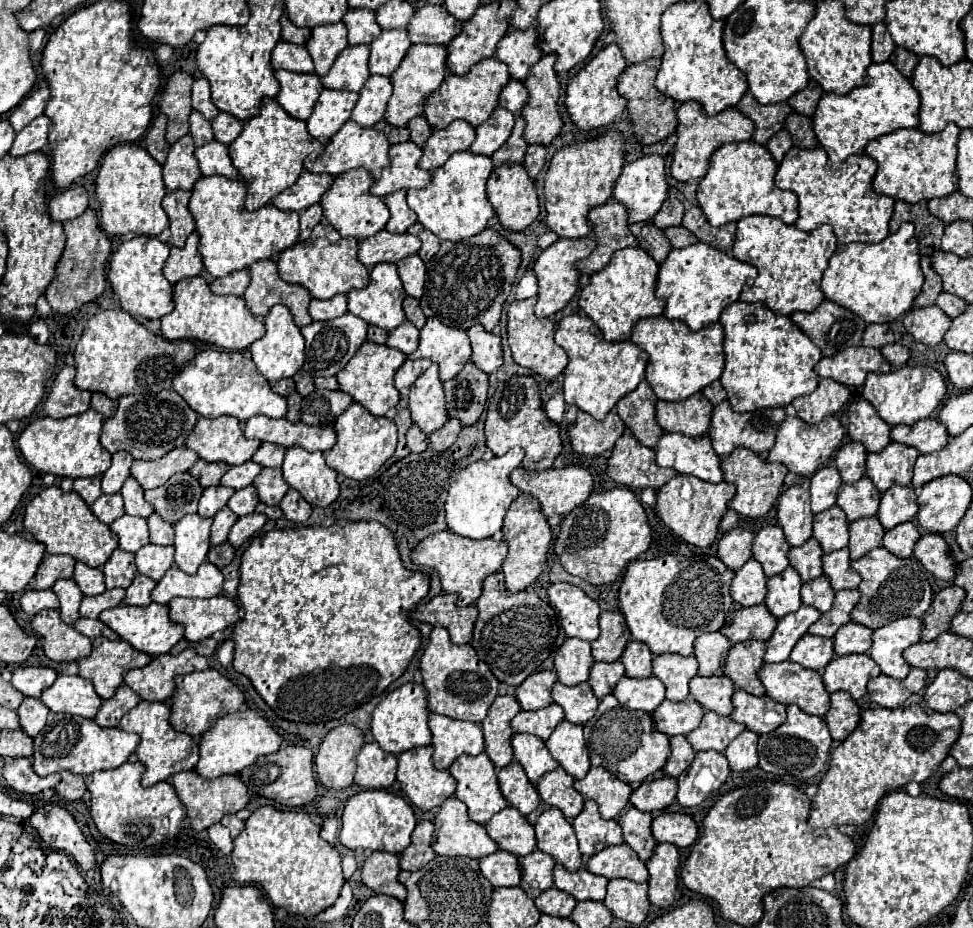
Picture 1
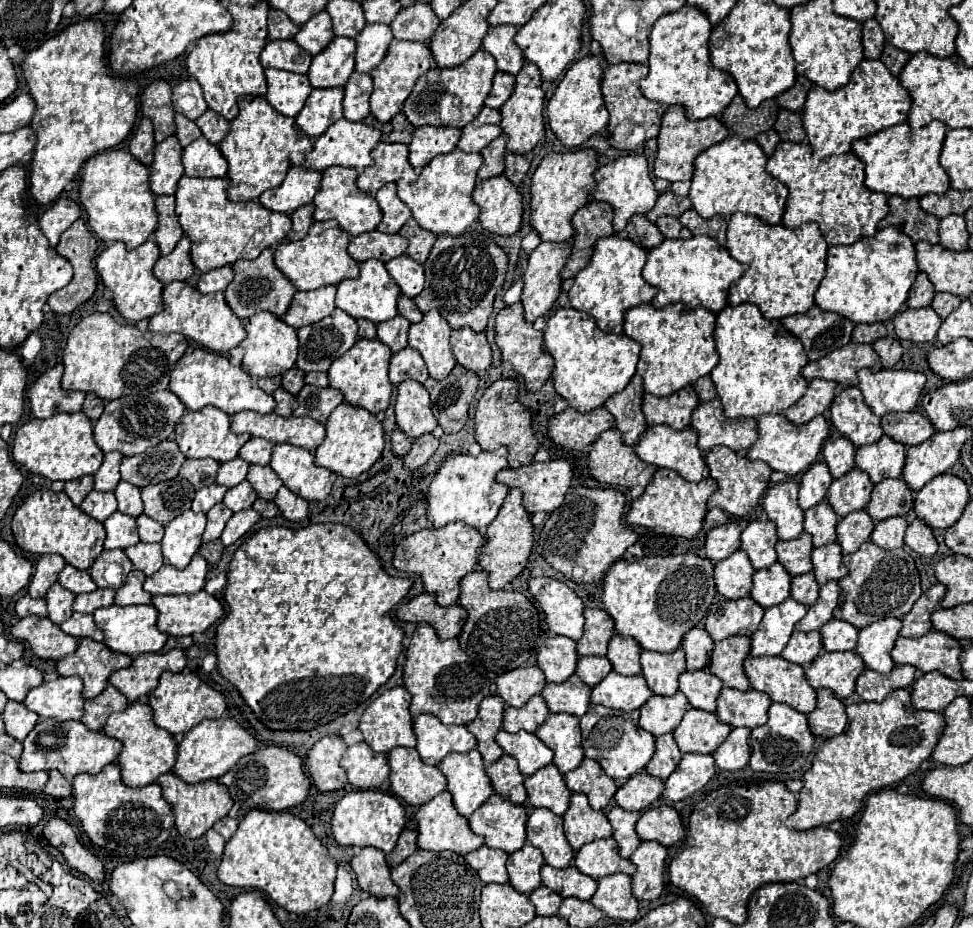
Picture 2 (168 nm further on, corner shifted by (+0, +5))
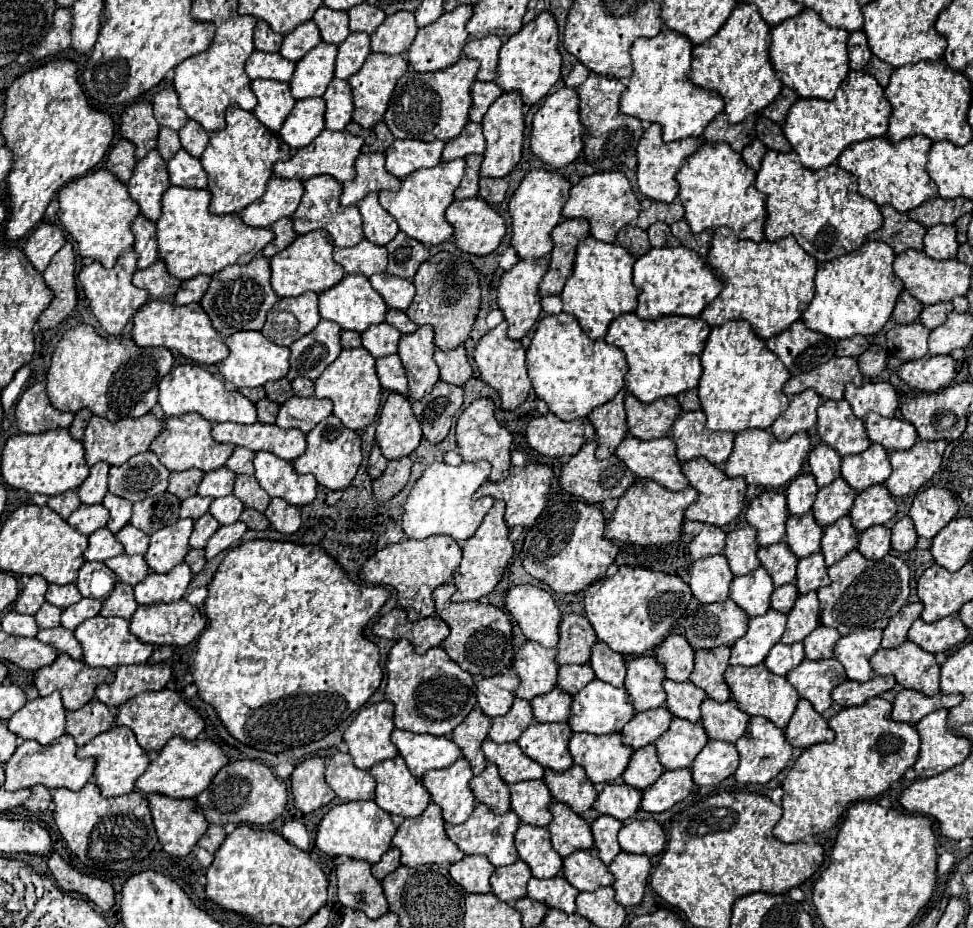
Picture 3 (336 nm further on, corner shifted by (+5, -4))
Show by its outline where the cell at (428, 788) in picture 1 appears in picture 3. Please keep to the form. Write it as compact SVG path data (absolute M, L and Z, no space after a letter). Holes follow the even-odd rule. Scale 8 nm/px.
M401 756L375 764L369 774L377 782L375 802L385 812L415 818L427 808L429 792L421 786L419 778L409 774Z

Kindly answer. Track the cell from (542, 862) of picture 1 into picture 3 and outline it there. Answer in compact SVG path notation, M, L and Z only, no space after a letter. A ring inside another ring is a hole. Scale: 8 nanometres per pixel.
M517 860L509 866L497 868L491 874L493 894L507 904L513 904L519 898L527 896L527 882L531 878L531 870L523 860Z

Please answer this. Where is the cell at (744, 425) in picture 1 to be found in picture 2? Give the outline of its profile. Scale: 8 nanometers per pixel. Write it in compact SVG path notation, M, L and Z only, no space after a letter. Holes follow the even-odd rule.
M718 399L698 405L692 415L692 429L698 433L698 447L704 453L716 445L726 445L744 455L758 439L758 421L754 417L728 421Z

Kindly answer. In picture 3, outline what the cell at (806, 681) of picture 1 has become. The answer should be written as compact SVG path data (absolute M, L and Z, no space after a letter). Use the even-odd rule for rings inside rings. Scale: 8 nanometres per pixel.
M757 664L757 666L751 666L751 668L729 666L723 676L725 676L725 682L731 690L731 698L737 702L737 706L745 714L763 716L779 728L787 726L789 718L793 716L793 710L797 708L799 696L797 696L797 690L793 690L793 686L789 686L789 682L783 676L769 674L769 670L765 670L763 664Z

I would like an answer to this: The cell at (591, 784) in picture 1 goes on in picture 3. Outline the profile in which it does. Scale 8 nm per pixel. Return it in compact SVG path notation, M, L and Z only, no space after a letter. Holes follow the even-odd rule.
M577 764L565 772L553 772L547 768L543 780L553 800L567 804L575 814L587 812L593 804L593 798L597 796L597 790L585 778L585 772Z

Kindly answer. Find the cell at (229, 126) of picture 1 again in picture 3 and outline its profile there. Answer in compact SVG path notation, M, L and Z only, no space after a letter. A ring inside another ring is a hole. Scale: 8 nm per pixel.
M189 120L189 122L185 124L185 128L181 128L177 134L179 134L179 138L181 138L183 150L189 152L189 154L195 156L195 158L199 158L199 156L203 154L205 146L209 144L209 134L207 134L197 122L193 122L193 120Z

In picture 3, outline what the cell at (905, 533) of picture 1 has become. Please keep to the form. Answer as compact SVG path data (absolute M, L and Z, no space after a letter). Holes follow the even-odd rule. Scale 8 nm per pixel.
M871 526L857 536L857 550L871 560L881 560L891 550L891 530L887 526Z

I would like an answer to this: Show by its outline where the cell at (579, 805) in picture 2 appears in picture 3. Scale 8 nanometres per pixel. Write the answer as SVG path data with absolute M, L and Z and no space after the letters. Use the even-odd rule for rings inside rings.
M551 802L549 812L553 814L553 820L547 828L551 832L553 850L559 856L569 856L593 846L593 834L589 834L589 824L581 816L569 812L567 806L559 802Z

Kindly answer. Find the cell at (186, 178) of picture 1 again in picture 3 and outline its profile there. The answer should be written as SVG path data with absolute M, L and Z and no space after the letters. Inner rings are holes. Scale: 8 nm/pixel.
M151 150L145 158L141 158L133 176L127 182L127 190L131 198L139 204L141 214L155 222L161 216L161 196L169 188L169 174L163 158L157 150Z

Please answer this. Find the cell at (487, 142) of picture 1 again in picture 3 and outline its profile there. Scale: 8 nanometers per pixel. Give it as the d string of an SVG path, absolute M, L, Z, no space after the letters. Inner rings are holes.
M469 122L465 130L453 142L447 142L441 154L441 160L455 160L455 158L465 158L467 154L483 154L485 150L485 136L481 134L481 124Z

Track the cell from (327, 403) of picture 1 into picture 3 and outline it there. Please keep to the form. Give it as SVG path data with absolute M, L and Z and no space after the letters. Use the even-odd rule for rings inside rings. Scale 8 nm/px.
M289 398L277 412L277 426L279 428L299 428L301 432L311 432L321 420L331 414L333 404L329 400L319 398Z

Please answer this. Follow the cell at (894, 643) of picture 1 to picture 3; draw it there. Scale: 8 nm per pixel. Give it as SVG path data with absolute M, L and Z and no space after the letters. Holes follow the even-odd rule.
M857 630L837 640L833 646L833 656L845 666L845 674L849 680L869 680L873 670L869 666L869 656L881 644L883 630Z

